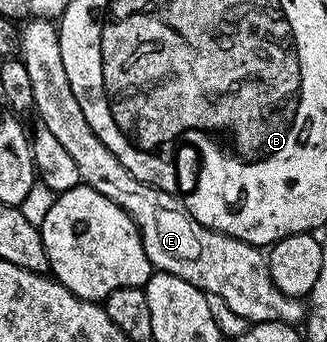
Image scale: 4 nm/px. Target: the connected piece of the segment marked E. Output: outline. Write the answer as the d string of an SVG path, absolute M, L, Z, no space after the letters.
M30 18L20 28L20 58L24 66L28 66L28 78L32 81L33 111L38 112L41 127L52 130L52 135L60 141L60 146L68 150L72 162L76 162L79 181L85 187L104 194L104 198L112 198L116 206L120 206L130 216L131 222L138 227L138 237L142 239L144 254L148 254L148 262L155 270L176 274L176 278L184 278L184 282L192 282L200 291L210 296L219 296L228 302L240 318L250 321L251 325L276 322L293 326L300 325L308 316L308 308L299 297L285 296L272 282L270 261L267 253L257 244L240 242L236 238L226 236L223 232L212 230L200 222L196 222L188 214L188 210L172 194L155 188L152 184L140 182L128 169L96 138L92 126L88 126L88 118L84 118L84 110L80 110L80 102L76 102L76 94L72 94L72 86L68 82L68 74L64 70L64 58L60 58L60 42L58 29L49 20Z

